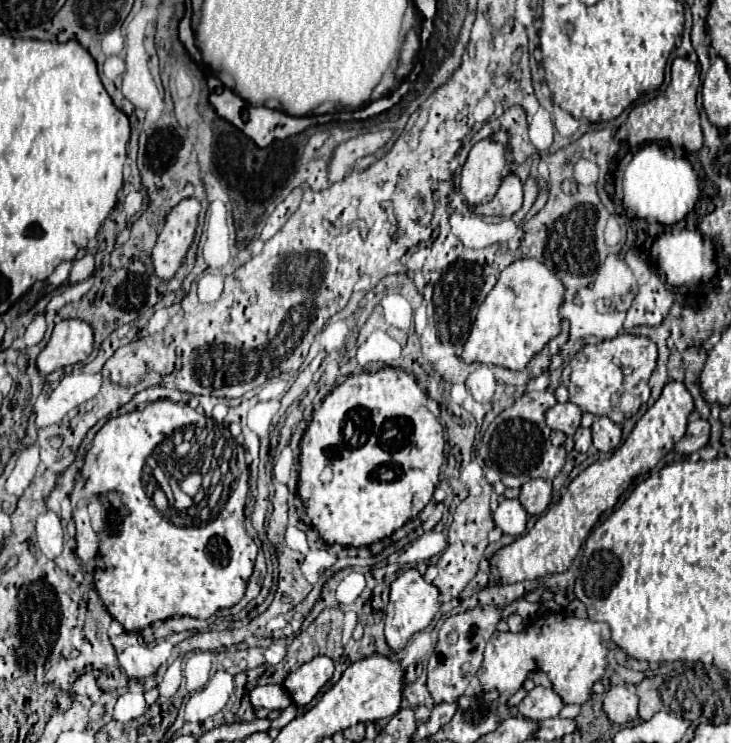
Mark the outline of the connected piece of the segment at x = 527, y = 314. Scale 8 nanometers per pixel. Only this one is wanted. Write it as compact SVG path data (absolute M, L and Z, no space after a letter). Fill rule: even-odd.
M520 259L504 269L496 287L480 305L470 337L464 345L462 359L466 363L486 363L522 371L534 355L562 329L560 307L564 303L564 283L536 259Z

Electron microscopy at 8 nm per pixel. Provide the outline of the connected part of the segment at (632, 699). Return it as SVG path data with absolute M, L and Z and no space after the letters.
M612 685L606 691L604 711L610 721L618 725L628 725L638 719L638 695L624 685Z

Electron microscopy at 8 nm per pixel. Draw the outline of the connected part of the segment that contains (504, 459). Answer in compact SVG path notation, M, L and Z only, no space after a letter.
M546 389L546 391L528 391L524 393L520 399L516 399L516 403L502 411L486 429L482 443L478 447L478 453L484 461L486 467L494 469L500 473L502 483L506 487L520 487L530 479L548 479L552 481L558 471L564 465L566 453L562 449L556 449L550 439L546 437L548 429L546 429L546 421L544 421L544 413L556 405L556 395L554 391Z

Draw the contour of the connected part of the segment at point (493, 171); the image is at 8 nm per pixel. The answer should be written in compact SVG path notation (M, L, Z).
M494 139L478 141L460 173L460 191L470 205L492 201L506 169L506 149Z

